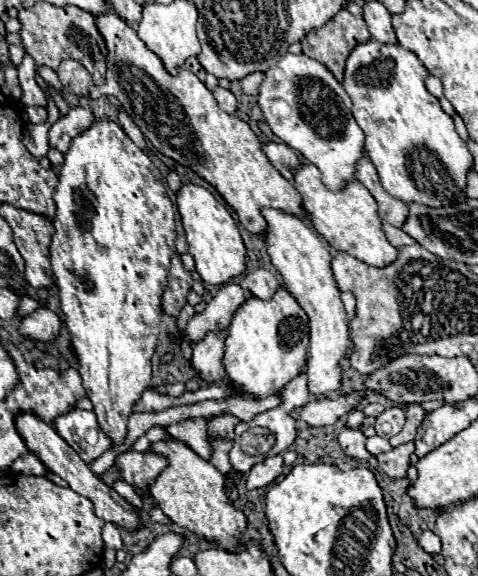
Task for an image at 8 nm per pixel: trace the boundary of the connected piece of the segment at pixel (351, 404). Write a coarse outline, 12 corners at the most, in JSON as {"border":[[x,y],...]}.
{"border":[[366,391],[310,399],[292,415],[312,427],[334,425]]}

